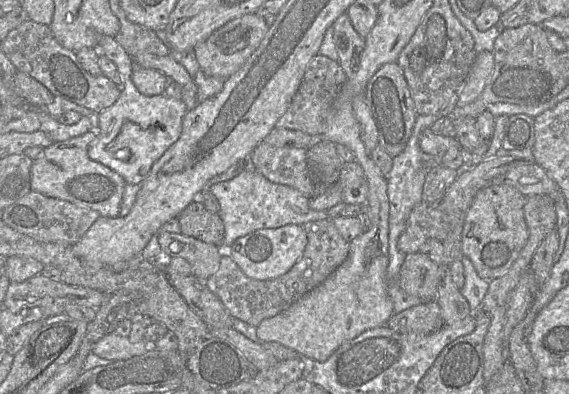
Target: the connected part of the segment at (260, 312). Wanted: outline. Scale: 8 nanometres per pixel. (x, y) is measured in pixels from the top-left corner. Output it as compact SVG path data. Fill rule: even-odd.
M332 219L310 221L302 226L307 235L307 245L303 255L287 273L277 278L270 280L250 278L227 252L222 254L219 269L205 281L205 284L234 318L257 327L264 319L285 311L298 299L323 283L346 260L350 242L341 236Z

